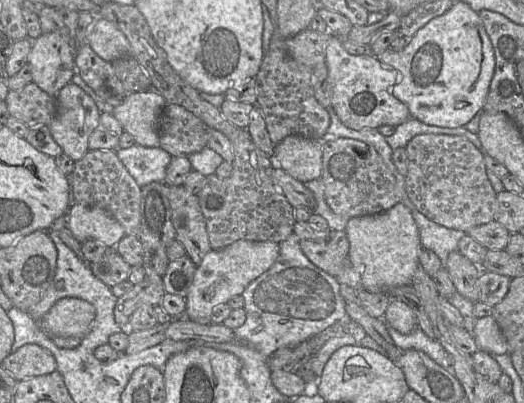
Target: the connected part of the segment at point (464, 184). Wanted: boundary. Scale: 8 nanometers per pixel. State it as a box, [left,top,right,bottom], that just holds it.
[404,134,497,232]

